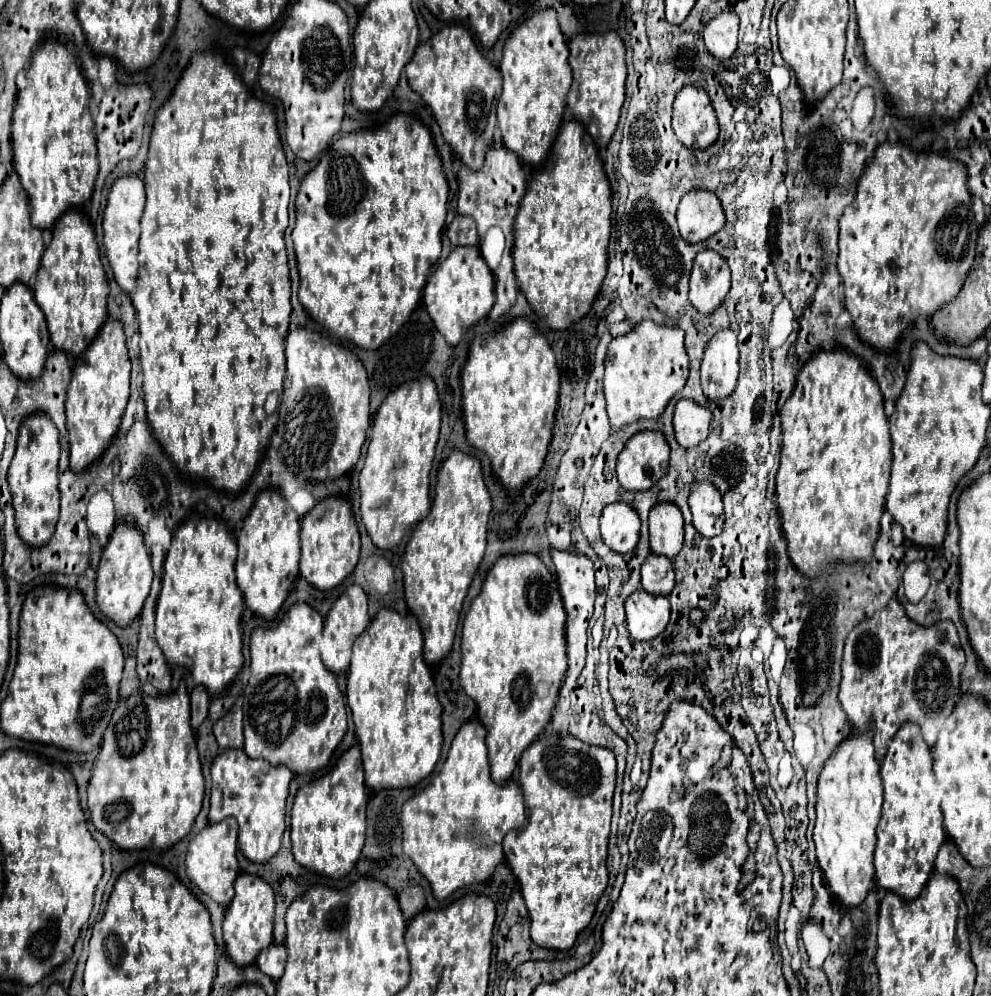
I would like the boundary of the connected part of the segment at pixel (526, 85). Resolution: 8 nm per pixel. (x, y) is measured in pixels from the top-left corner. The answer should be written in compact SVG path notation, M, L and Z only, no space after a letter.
M551 8L535 12L529 20L519 24L505 42L503 60L499 64L503 94L497 104L497 122L505 148L515 152L525 164L543 164L555 142L571 86L571 66L567 58L569 48L559 28L557 12Z

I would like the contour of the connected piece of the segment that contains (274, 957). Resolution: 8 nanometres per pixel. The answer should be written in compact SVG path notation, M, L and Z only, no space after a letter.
M269 946L267 950L263 950L257 958L257 966L259 970L269 976L271 980L279 980L279 976L283 974L283 968L285 968L285 960L287 960L287 954L285 954L285 948L283 946Z

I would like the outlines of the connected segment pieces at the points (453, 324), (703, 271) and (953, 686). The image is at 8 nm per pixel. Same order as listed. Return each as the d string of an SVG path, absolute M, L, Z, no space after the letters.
M457 246L429 276L423 294L425 310L449 346L457 346L469 326L483 320L495 302L495 280L477 246Z
M701 250L693 260L689 300L701 314L711 314L725 300L731 284L727 260L715 250Z
M893 598L885 610L875 612L849 632L843 654L839 704L855 730L867 732L869 724L873 724L877 754L885 752L887 740L905 722L917 724L925 744L933 748L939 730L961 698L959 674L963 666L965 652L959 646L959 636L951 620L923 628L911 622L903 606Z

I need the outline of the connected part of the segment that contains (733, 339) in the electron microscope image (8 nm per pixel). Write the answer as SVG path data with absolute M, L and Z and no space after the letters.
M729 330L717 332L705 346L701 360L701 386L711 400L727 398L739 374L737 334Z

